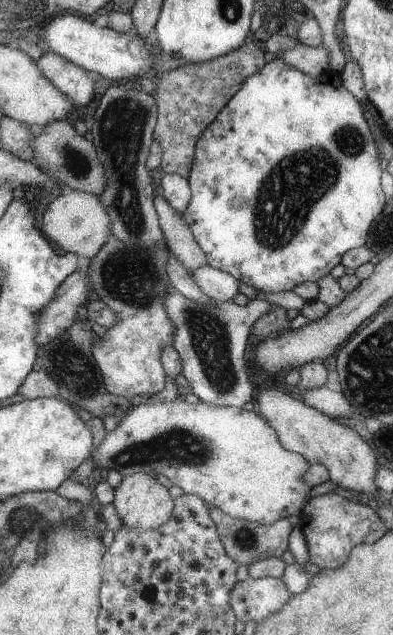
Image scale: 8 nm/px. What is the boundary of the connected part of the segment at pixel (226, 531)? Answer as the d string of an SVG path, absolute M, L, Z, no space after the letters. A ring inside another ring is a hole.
M210 508L210 516L218 528L219 538L226 548L227 554L242 565L250 565L258 562L259 559L280 557L286 551L286 539L288 539L288 533L290 533L290 523L286 518L263 526L240 518L233 518L218 508Z

